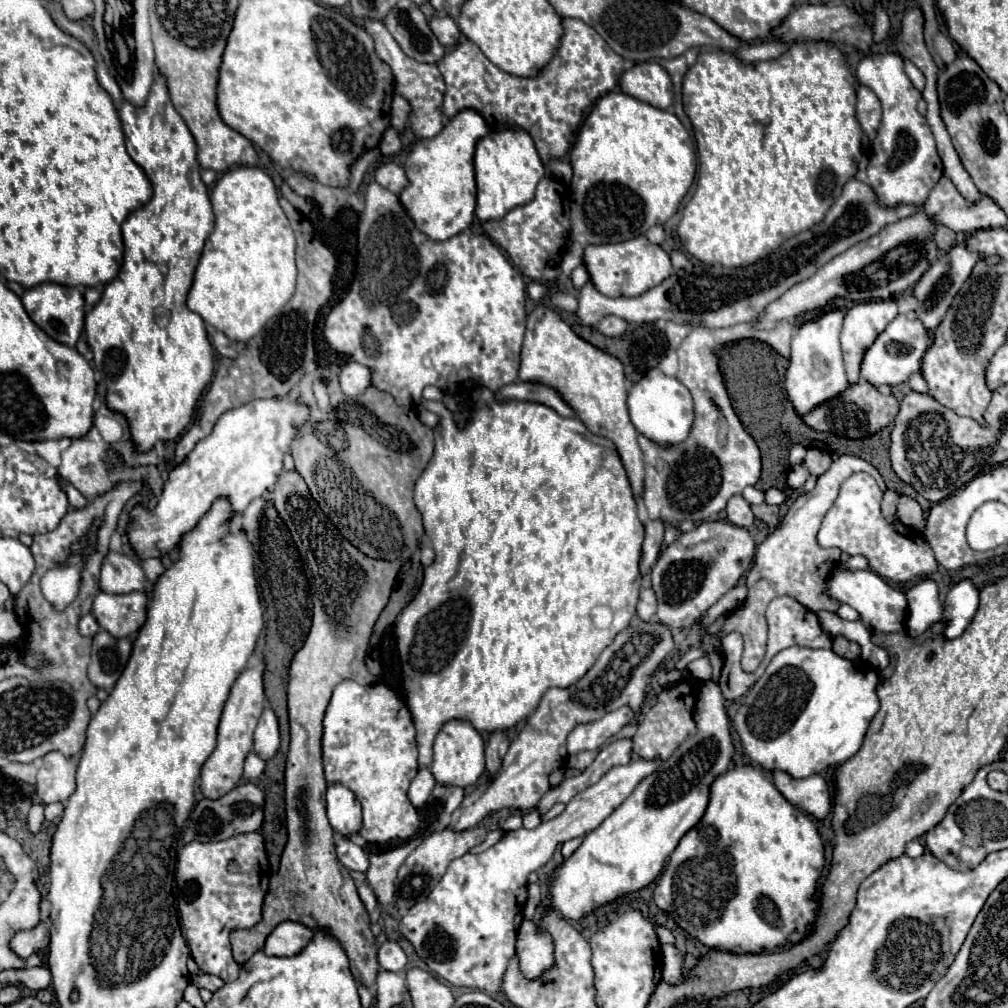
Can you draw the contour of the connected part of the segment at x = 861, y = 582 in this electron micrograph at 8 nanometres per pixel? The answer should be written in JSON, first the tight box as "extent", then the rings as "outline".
{"extent":[827,568,907,634],"outline":[[[835,568],[831,578],[827,580],[827,592],[829,592],[829,596],[837,598],[839,602],[855,608],[859,612],[863,624],[869,630],[889,634],[889,632],[901,632],[905,628],[905,618],[907,618],[907,598],[905,598],[905,594],[891,588],[881,576],[877,576],[871,570],[847,572],[847,570]]]}

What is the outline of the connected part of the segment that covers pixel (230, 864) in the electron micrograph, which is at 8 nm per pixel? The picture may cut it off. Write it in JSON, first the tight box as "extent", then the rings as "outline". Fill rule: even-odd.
{"extent":[177,832,267,982],"outline":[[[259,832],[239,834],[223,842],[189,842],[179,852],[177,862],[177,888],[179,888],[179,912],[181,926],[191,956],[205,974],[221,976],[225,982],[231,982],[239,974],[239,964],[231,956],[229,934],[235,928],[251,928],[261,920],[261,906],[267,894],[267,854],[263,846],[263,836]]]}

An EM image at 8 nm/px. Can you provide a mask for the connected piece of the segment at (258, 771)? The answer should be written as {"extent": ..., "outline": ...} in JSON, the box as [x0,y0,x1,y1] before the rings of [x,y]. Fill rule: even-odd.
{"extent":[243,752,265,780],"outline":[[[249,752],[247,760],[245,760],[245,770],[243,770],[243,780],[255,780],[257,776],[261,776],[265,770],[265,760],[257,754],[257,752]]]}

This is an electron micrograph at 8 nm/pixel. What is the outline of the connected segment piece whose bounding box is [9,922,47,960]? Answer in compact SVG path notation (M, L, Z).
M41 922L37 928L27 930L27 932L15 932L9 946L11 950L19 956L19 958L29 958L33 952L39 952L47 946L47 938L45 938L45 922Z

